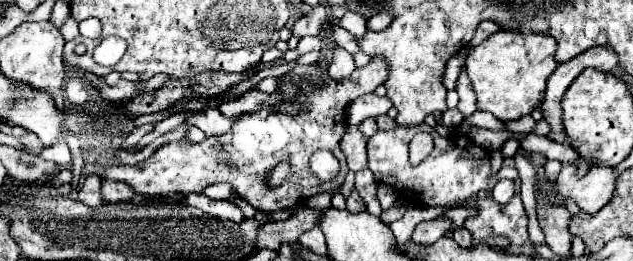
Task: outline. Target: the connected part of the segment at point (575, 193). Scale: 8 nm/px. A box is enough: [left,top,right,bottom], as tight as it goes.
[557,163,617,215]

